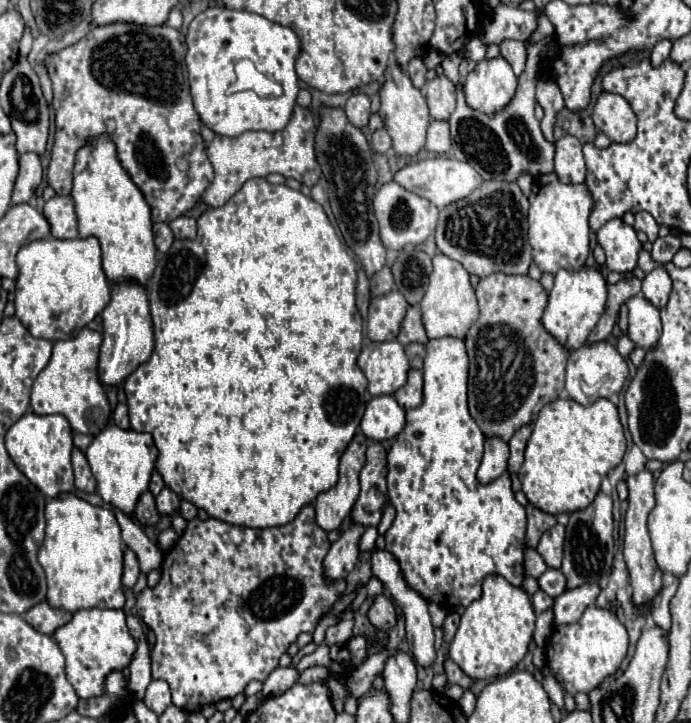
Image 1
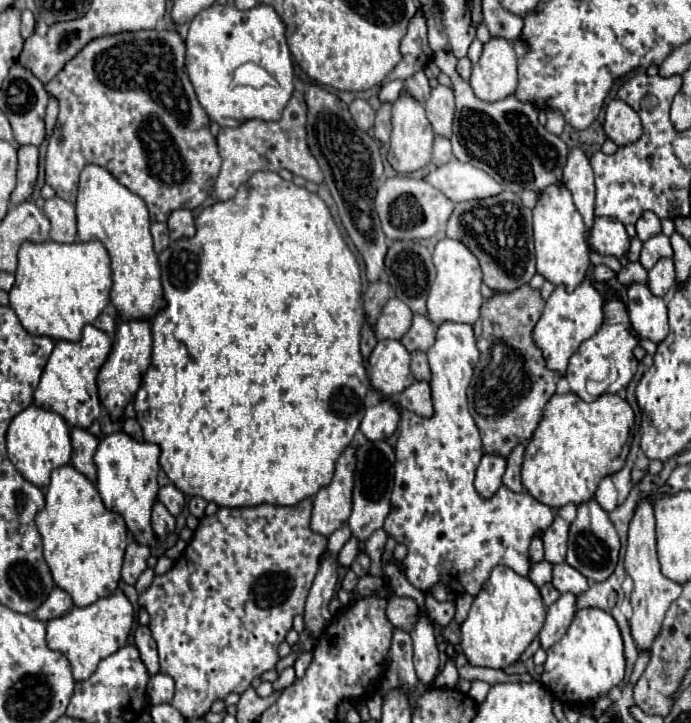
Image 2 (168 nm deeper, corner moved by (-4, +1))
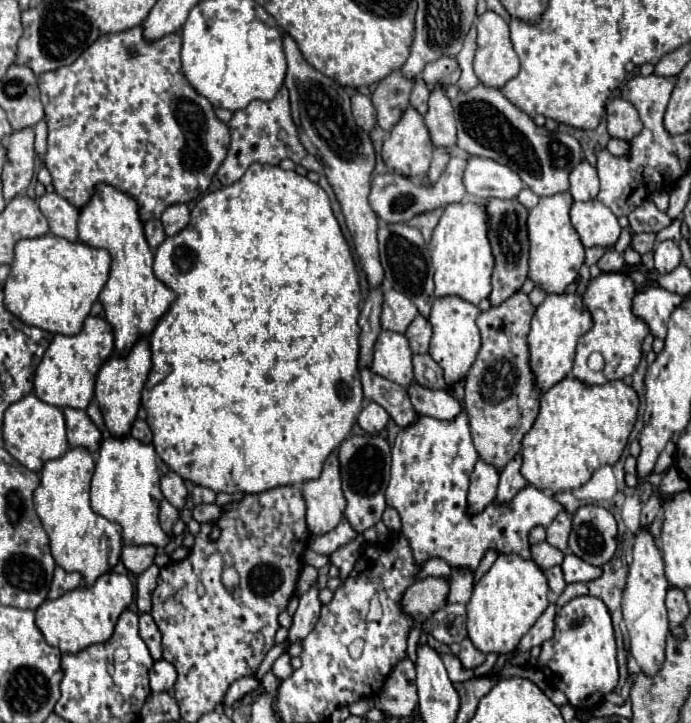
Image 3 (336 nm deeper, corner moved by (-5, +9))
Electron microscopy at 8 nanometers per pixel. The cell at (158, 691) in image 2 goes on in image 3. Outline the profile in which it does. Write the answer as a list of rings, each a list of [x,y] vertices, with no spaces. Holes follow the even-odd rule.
[[[159,659],[153,663],[153,667],[149,671],[149,679],[151,679],[151,691],[155,691],[155,693],[169,691],[169,689],[173,689],[173,685],[177,681],[177,671],[169,661]]]

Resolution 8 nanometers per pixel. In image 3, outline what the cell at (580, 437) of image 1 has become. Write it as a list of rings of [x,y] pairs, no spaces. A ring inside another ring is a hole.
[[[565,377],[539,397],[539,415],[523,437],[521,475],[537,489],[573,491],[589,481],[597,467],[619,461],[635,425],[639,397],[625,381],[587,385]]]

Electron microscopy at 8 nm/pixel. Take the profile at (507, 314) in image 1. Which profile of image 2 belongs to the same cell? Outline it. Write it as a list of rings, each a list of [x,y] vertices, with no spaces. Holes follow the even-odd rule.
[[[520,285],[518,289],[508,293],[494,291],[490,299],[484,299],[480,319],[472,325],[476,347],[480,351],[480,361],[474,367],[474,377],[468,389],[468,401],[470,401],[468,405],[470,405],[470,415],[474,417],[480,429],[484,453],[498,453],[502,457],[508,457],[518,443],[526,443],[532,437],[534,429],[538,427],[544,405],[556,393],[556,385],[564,377],[560,371],[552,371],[546,367],[544,355],[532,339],[532,329],[538,323],[542,309],[544,309],[544,299],[540,297],[540,291],[532,289],[530,285]]]

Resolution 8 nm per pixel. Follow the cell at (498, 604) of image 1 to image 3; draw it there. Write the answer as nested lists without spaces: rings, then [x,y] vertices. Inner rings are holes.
[[[501,553],[493,567],[479,579],[467,603],[467,631],[473,645],[483,653],[511,653],[519,639],[533,627],[533,623],[547,609],[549,585],[545,573],[533,559],[521,559],[515,553]]]

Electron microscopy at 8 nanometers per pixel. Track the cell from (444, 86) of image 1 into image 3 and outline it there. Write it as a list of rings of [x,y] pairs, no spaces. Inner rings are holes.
[[[435,89],[429,97],[429,111],[425,115],[425,125],[429,129],[431,143],[445,151],[451,151],[457,141],[455,117],[451,101],[443,95],[443,91]]]

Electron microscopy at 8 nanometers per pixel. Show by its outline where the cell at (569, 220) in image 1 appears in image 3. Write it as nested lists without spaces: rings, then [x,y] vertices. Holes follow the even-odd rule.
[[[557,193],[551,197],[541,197],[537,207],[529,211],[529,279],[545,293],[563,293],[565,287],[575,281],[585,261],[585,247],[569,221],[571,203],[573,197],[569,193]]]

